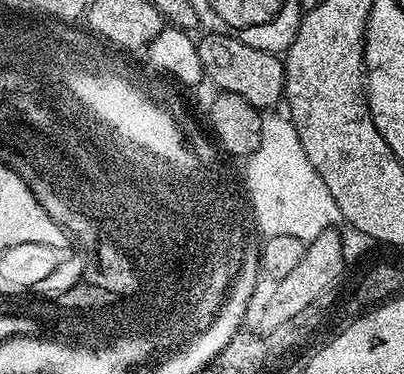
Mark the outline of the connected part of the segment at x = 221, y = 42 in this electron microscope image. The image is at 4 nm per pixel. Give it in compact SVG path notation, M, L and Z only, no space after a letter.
M219 32L206 34L203 40L199 39L197 41L197 47L205 79L209 81L214 88L239 95L240 98L244 98L246 102L259 110L273 109L275 105L277 105L274 103L276 103L277 100L279 103L279 101L283 99L286 86L286 70L283 61L279 59L275 53L256 50L256 46L248 46L236 38L225 36Z

